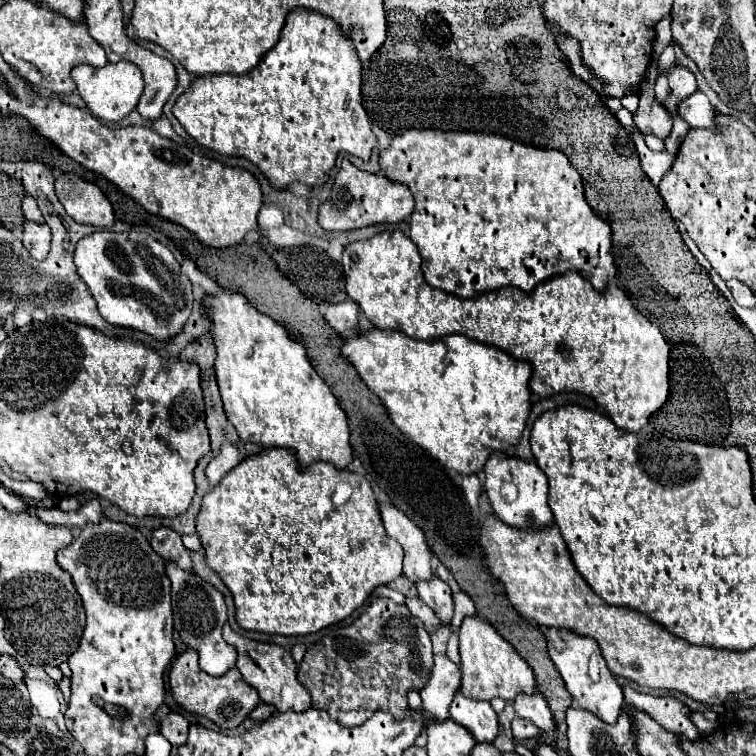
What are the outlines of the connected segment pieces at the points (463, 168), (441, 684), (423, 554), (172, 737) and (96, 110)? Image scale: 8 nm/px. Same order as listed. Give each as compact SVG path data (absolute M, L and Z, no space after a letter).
M411 128L411 130L403 130L403 132L395 134L389 148L381 150L379 166L391 182L405 184L415 198L415 210L409 220L409 228L411 228L409 238L419 248L419 254L423 260L423 264L421 264L423 276L425 276L427 284L431 284L433 288L445 290L459 298L475 298L487 290L491 292L497 288L507 288L507 286L519 288L523 292L531 292L539 282L573 270L573 272L579 272L583 278L587 278L595 290L603 292L607 282L615 276L615 258L613 258L613 250L611 250L611 226L607 220L599 218L587 204L581 176L571 168L571 164L563 152L525 146L515 140L509 140L509 138L503 138L497 134L485 134L485 132L447 132L447 130L431 130L431 128L421 128L421 130Z
M435 654L435 666L427 684L419 690L427 712L435 714L441 722L449 718L449 706L455 692L461 686L461 668L447 658L447 654Z
M377 502L377 506L379 506L379 514L381 514L381 520L383 520L387 534L391 538L395 538L405 550L405 564L403 564L405 576L411 582L429 580L433 576L431 550L425 542L423 532L393 504Z
M169 712L165 718L159 720L159 734L163 734L173 746L187 742L187 728L189 722L177 712Z
M107 62L103 68L93 68L87 64L77 64L71 70L71 78L77 84L77 92L91 110L93 116L105 120L105 122L119 122L123 120L139 102L143 92L143 78L139 74L139 68L131 62Z

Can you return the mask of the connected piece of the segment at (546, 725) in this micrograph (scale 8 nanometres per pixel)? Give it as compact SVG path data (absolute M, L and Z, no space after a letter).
M535 694L533 696L519 696L513 702L517 716L531 720L541 732L553 732L555 724L553 724L553 716L549 712L549 706L545 706L543 700L539 700Z

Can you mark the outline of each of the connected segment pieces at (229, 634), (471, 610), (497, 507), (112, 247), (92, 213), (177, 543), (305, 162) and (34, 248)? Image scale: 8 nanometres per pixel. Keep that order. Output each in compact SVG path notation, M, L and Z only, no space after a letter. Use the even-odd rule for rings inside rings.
M223 626L223 638L227 644L235 646L237 650L237 670L241 672L243 680L253 686L259 692L259 698L271 706L275 706L279 712L305 712L311 708L311 696L309 692L299 684L297 680L297 666L291 658L291 654L275 644L265 644L265 642L255 642L249 638L243 638L241 634L233 632L229 626Z
M457 592L453 596L453 600L455 600L455 614L453 614L453 620L451 620L451 628L459 630L463 618L475 614L475 604L473 604L473 600L465 592Z
M493 452L485 464L485 492L491 500L491 508L493 512L507 522L509 526L515 528L523 528L523 530L533 530L533 528L543 528L547 524L553 524L551 520L551 510L547 508L547 478L543 476L543 472L537 468L535 462L527 462L521 460L517 456L507 456L505 452ZM505 482L511 482L517 486L519 494L515 498L515 502L505 502L501 496L501 486Z
M93 232L79 240L75 266L109 324L141 330L161 342L169 342L183 332L193 306L191 282L181 274L171 250L149 234Z
M61 174L55 180L55 192L65 212L79 224L111 228L115 224L113 206L107 196L77 174Z
M171 528L153 530L151 546L167 562L173 562L179 568L183 568L187 572L193 572L193 562L191 562L191 556L189 556L189 552L185 550L185 546L181 542L181 536L177 532L173 532Z
M295 8L287 16L279 42L265 54L257 68L247 74L207 74L195 78L177 98L173 116L201 146L219 154L247 158L267 176L271 186L279 190L293 182L307 186L325 184L339 152L349 152L365 162L369 160L377 140L361 102L361 62L355 48L351 48L351 40L339 32L339 26L331 18Z
M25 222L23 224L23 246L29 250L29 254L35 260L43 260L49 254L49 244L51 244L51 230L47 224L35 224L35 222Z

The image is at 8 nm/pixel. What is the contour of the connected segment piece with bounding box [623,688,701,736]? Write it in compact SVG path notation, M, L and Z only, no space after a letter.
M623 688L623 694L625 694L627 704L635 706L637 710L647 712L665 730L671 732L671 728L675 728L675 732L687 732L687 736L701 736L699 730L695 728L695 724L691 724L691 720L689 720L691 710L681 700L677 700L673 696L655 698L651 694L643 694L633 688Z

